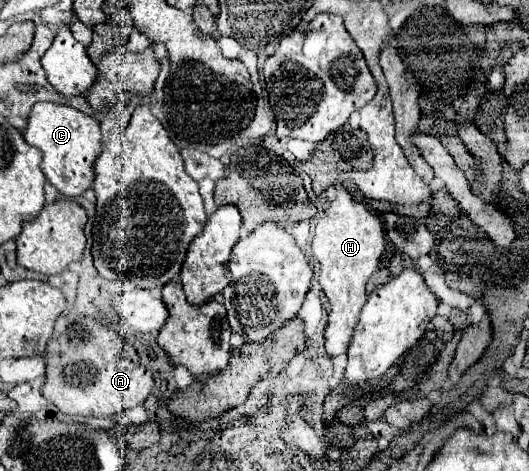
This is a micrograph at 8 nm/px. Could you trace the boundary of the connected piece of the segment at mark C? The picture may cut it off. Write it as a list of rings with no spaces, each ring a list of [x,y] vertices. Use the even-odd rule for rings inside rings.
[[[39,102],[33,106],[29,124],[23,132],[27,144],[43,152],[43,174],[65,196],[75,198],[93,184],[93,162],[101,154],[101,130],[99,122],[71,106],[59,106],[53,102]]]

